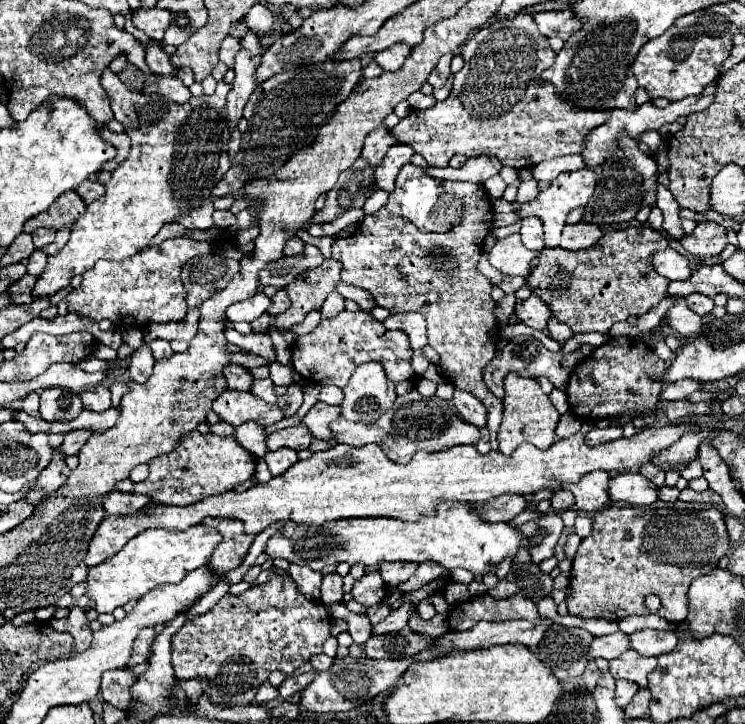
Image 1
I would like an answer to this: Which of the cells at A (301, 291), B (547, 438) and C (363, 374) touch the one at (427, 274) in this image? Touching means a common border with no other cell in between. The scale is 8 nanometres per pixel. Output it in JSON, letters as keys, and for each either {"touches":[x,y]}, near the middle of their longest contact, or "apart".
{"A":{"touches":[341,266]},"B":{"touches":[501,419]},"C":"apart"}

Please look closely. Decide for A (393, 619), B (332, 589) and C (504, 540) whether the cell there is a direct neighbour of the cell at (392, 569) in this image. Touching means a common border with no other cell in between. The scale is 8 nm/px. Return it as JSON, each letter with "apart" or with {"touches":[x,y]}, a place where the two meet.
{"A":"apart","B":"apart","C":{"touches":[397,561]}}

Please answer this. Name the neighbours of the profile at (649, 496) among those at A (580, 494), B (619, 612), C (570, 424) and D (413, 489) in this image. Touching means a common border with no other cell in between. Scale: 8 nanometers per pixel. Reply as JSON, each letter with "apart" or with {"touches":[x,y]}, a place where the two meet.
{"A":{"touches":[607,489]},"B":{"touches":[631,504]},"C":"apart","D":{"touches":[624,471]}}

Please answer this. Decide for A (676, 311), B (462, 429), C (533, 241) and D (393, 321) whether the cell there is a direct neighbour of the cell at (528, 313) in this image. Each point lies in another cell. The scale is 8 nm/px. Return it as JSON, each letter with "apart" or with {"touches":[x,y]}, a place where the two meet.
{"A":"apart","B":"apart","C":"apart","D":"apart"}

